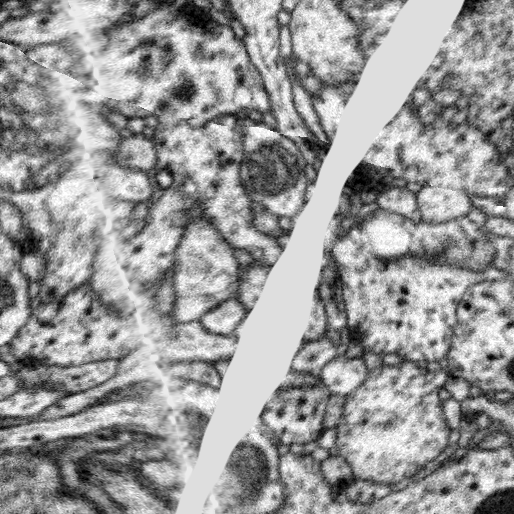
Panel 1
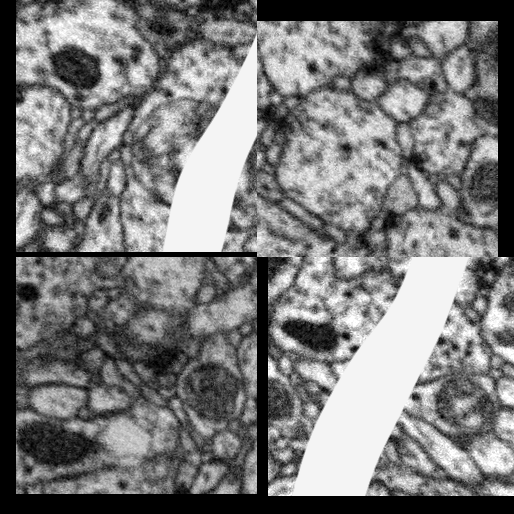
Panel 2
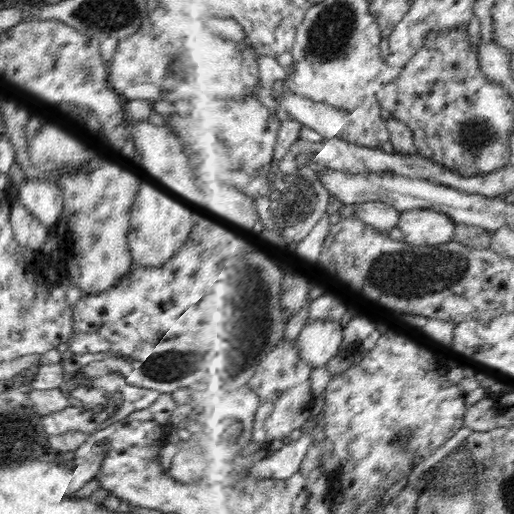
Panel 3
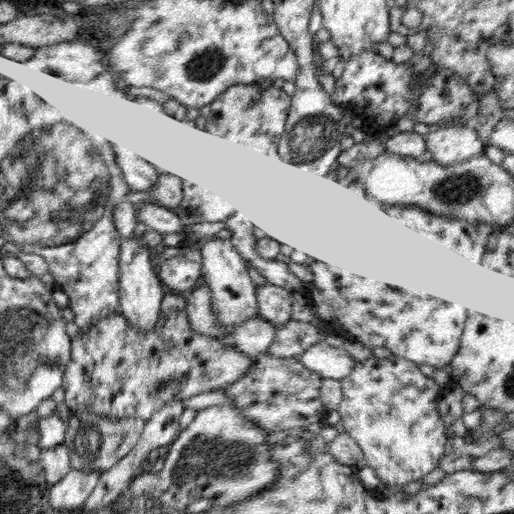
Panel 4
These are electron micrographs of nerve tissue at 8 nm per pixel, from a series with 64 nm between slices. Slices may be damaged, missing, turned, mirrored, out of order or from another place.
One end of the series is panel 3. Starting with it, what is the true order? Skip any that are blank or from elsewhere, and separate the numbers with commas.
3, 2, 4, 1

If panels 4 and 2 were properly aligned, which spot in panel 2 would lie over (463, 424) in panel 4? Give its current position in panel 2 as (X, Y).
(259, 151)

